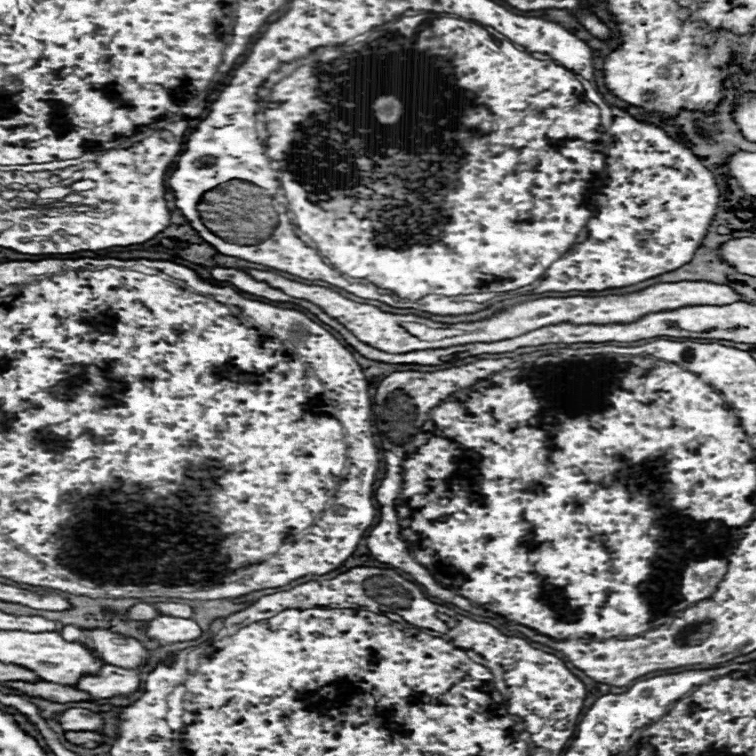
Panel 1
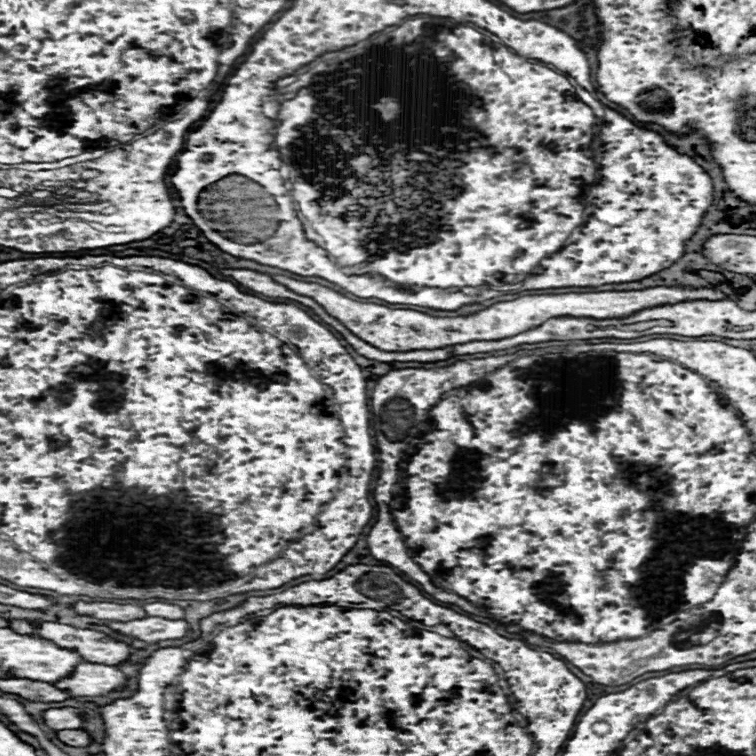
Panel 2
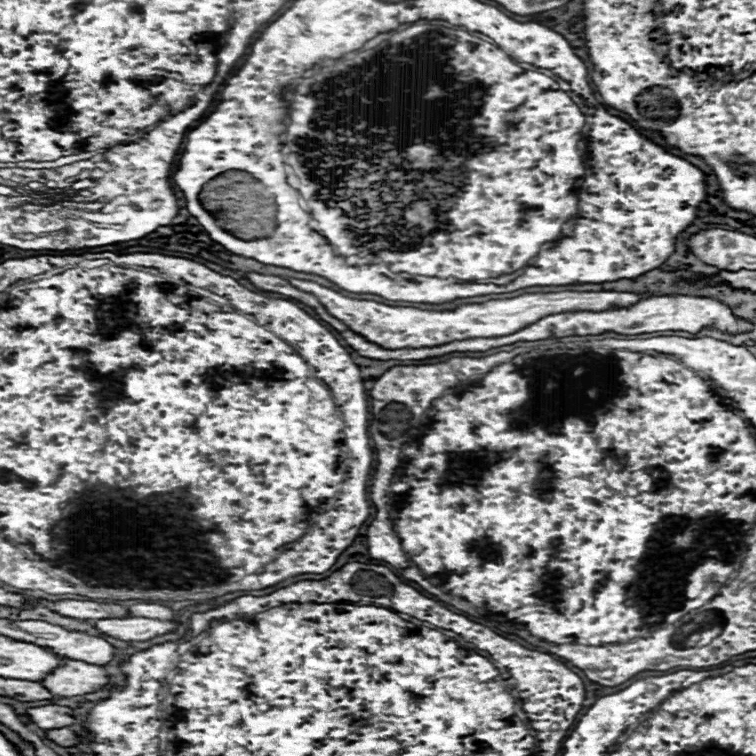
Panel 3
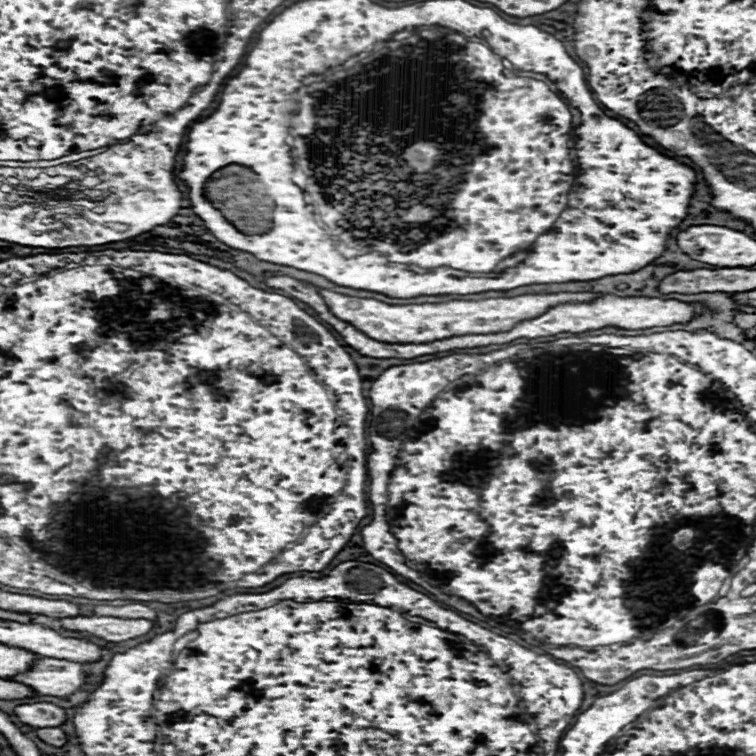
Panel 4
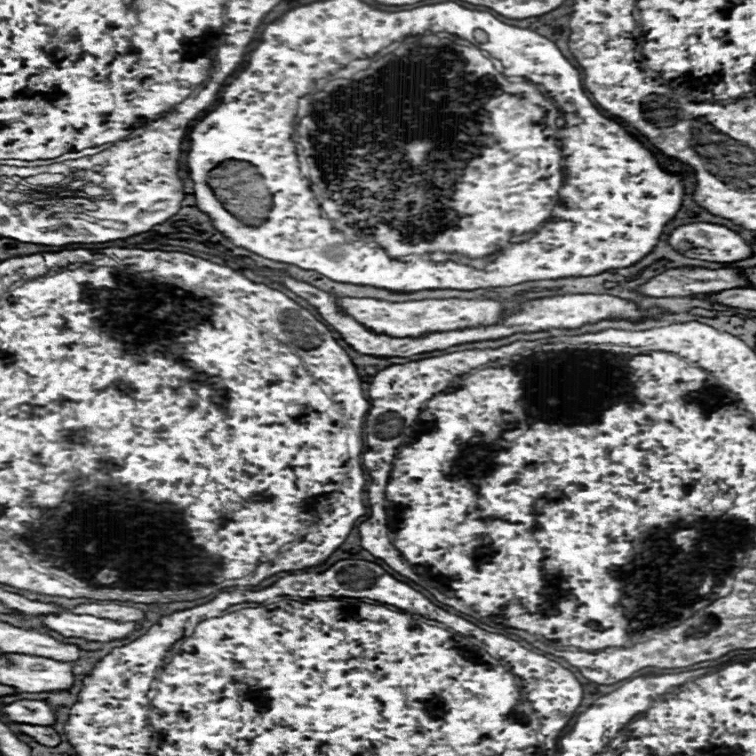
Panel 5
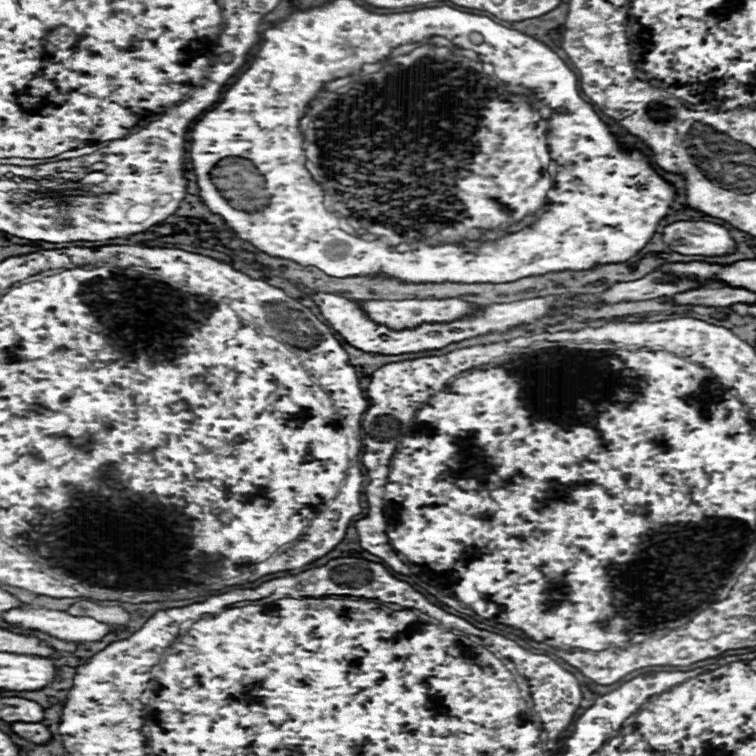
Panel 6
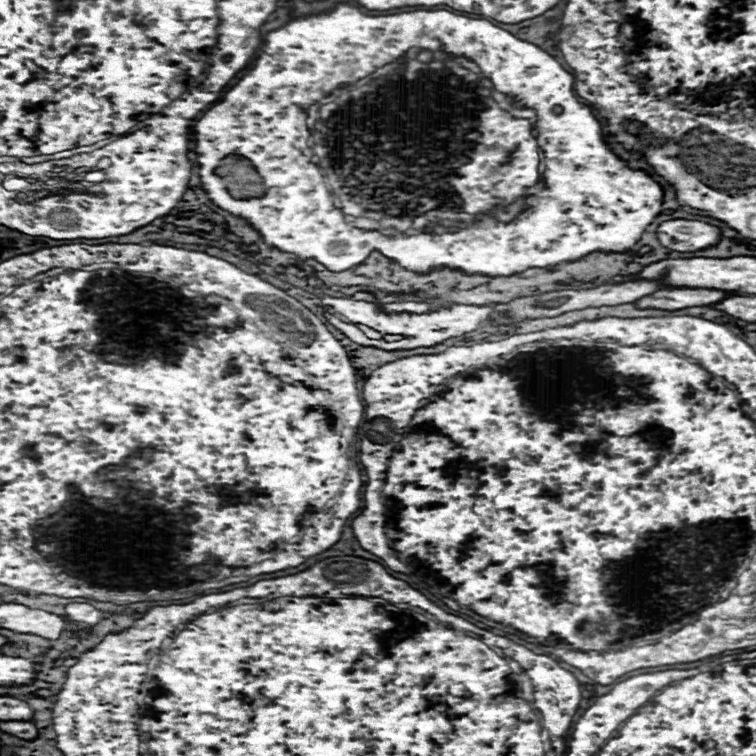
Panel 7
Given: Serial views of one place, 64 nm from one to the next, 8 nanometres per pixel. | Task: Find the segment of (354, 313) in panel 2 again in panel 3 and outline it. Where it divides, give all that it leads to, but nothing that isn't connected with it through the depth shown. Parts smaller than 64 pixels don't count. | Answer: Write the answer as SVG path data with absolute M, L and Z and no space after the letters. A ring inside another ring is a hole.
M288 278L288 282L304 292L318 296L318 300L328 308L328 312L342 320L354 332L366 336L366 340L374 344L382 344L382 348L432 348L438 344L448 344L466 338L498 338L518 332L526 324L534 324L534 320L542 320L542 316L550 316L550 312L602 312L606 308L626 308L644 300L646 296L660 296L658 292L634 294L634 292L556 292L556 294L522 294L510 300L488 300L484 304L464 304L454 310L430 312L418 308L402 308L402 306L386 306L372 300L354 300L346 298L336 290L324 288L316 282Z

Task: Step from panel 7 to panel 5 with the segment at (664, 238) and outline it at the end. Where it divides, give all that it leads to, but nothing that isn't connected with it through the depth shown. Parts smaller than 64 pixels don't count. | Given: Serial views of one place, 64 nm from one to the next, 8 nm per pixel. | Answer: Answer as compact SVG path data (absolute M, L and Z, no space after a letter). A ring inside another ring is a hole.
M708 222L684 224L670 234L674 250L688 258L706 262L740 262L752 256L752 244L746 242L738 232Z

